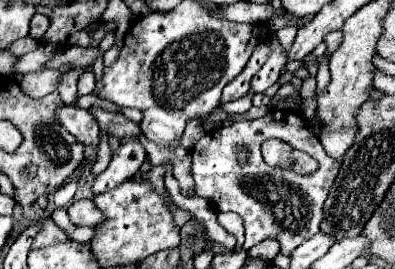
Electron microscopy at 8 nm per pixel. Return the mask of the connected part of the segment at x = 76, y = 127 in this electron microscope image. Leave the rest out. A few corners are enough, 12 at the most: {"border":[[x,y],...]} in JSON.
{"border":[[60,104],[54,118],[80,142],[98,144],[88,110]]}

